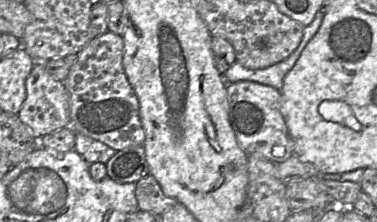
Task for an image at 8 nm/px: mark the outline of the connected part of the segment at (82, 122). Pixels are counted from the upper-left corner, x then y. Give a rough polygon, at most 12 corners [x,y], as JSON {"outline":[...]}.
{"outline":[[108,30],[63,81],[69,127],[116,151],[145,142]]}

